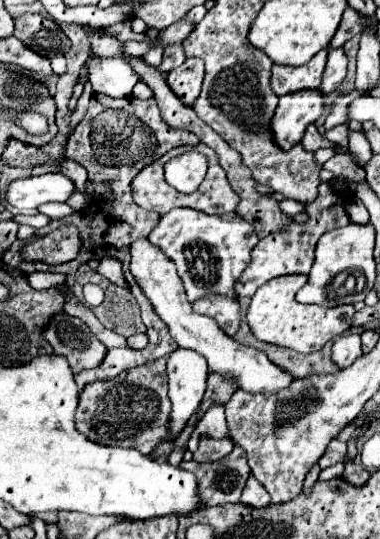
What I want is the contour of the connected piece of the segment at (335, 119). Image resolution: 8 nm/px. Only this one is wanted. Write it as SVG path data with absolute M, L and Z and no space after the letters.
M355 89L355 91L351 91L349 95L343 95L343 97L339 97L335 103L333 103L333 109L331 109L331 113L327 115L327 119L325 119L325 129L331 129L331 127L335 127L335 125L341 125L341 123L345 123L347 121L347 105L355 99L355 97L359 97L361 93Z

